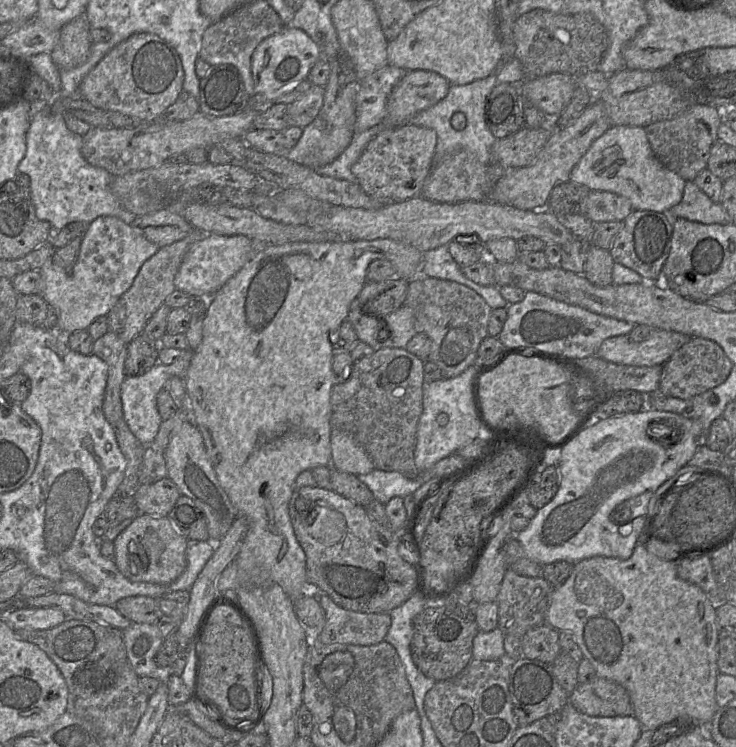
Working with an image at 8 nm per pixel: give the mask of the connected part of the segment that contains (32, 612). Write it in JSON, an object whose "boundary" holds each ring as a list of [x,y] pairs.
{"boundary":[[[14,608],[4,615],[4,620],[14,629],[54,628],[63,623],[67,617],[57,608]]]}

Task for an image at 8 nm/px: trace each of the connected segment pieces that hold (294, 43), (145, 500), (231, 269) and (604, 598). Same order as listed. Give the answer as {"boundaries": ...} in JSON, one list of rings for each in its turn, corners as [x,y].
{"boundaries":[[[[285,26],[280,32],[262,40],[252,54],[251,73],[255,94],[263,94],[267,99],[271,100],[277,96],[277,93],[306,79],[310,68],[319,59],[319,47],[303,30]]],[[[166,477],[153,484],[139,485],[133,499],[139,514],[167,517],[180,496],[176,484]]],[[[205,234],[186,252],[174,279],[175,288],[191,298],[209,298],[251,259],[251,252],[252,241],[246,236]]],[[[644,541],[638,542],[633,554],[628,559],[594,556],[574,563],[567,580],[554,586],[549,606],[546,611],[546,624],[558,631],[569,632],[580,647],[584,658],[589,660],[596,670],[597,677],[614,681],[623,686],[633,706],[633,715],[640,722],[643,731],[653,730],[674,720],[689,720],[695,725],[708,726],[719,709],[716,703],[716,680],[718,670],[718,641],[720,626],[716,614],[716,603],[700,587],[683,580],[678,575],[678,561],[654,552]]]]}

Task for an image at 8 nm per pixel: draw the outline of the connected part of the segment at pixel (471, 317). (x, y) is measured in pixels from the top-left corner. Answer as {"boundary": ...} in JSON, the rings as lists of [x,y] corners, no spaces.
{"boundary":[[[427,277],[425,279],[410,279],[405,306],[410,307],[415,315],[415,328],[418,333],[425,333],[432,341],[428,360],[436,363],[443,378],[454,378],[463,373],[469,366],[476,363],[480,343],[488,337],[488,321],[491,307],[474,290],[448,280]]]}

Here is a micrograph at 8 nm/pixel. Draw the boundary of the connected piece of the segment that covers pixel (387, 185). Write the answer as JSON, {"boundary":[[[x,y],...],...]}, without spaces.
{"boundary":[[[412,124],[385,127],[367,143],[351,172],[362,190],[383,205],[414,198],[420,195],[432,170],[436,145],[437,135],[433,129]]]}

